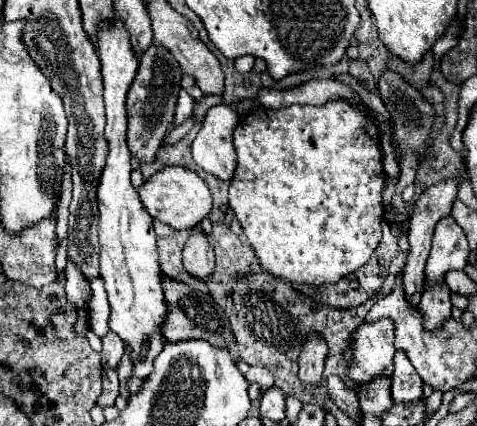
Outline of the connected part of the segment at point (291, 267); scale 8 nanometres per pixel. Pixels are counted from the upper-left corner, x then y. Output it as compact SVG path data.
M330 100L324 106L288 106L280 110L266 110L256 108L252 114L244 116L240 124L234 130L234 146L238 154L238 166L234 172L234 178L230 180L230 208L234 210L244 236L250 240L254 254L260 262L260 266L278 280L288 280L292 284L310 284L310 286L322 286L322 284L334 284L340 278L356 272L360 266L368 262L372 252L376 250L382 232L380 224L384 218L384 206L382 206L382 190L386 184L386 174L382 168L382 148L380 148L380 132L376 120L370 116L368 108L352 106L344 100Z

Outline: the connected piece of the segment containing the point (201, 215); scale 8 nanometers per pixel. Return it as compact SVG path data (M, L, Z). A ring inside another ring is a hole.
M168 166L166 170L156 172L146 184L140 186L138 194L150 216L162 220L174 230L192 230L200 226L200 222L208 218L212 210L212 194L206 182L196 172L182 166Z

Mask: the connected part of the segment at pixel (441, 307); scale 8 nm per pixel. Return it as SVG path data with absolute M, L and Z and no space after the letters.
M442 282L442 284L428 288L422 294L418 310L420 310L420 314L424 314L424 330L436 330L436 326L444 318L448 318L450 310L452 310L448 286Z

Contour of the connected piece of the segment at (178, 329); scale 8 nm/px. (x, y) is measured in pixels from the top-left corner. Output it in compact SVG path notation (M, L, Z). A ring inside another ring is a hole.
M164 276L164 296L166 296L166 304L170 308L166 322L164 322L164 338L168 342L182 342L182 340L206 340L212 346L218 348L230 348L234 342L234 334L232 334L232 326L228 322L228 316L224 314L224 310L212 300L210 292L200 292L200 290L192 290L190 286L182 284L182 282L174 282L170 278Z

